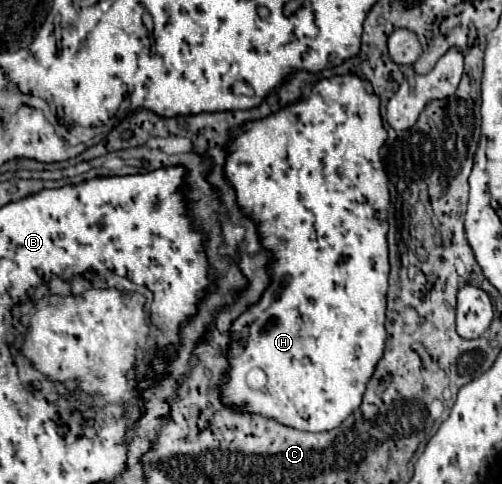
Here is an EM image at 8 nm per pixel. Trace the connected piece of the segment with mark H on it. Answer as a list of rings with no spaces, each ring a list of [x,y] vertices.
[[[343,75],[343,77],[333,77],[333,79],[323,79],[319,81],[311,95],[295,105],[289,105],[281,111],[277,111],[275,115],[267,117],[267,119],[261,119],[261,121],[251,121],[247,125],[243,125],[241,129],[241,135],[237,135],[233,139],[233,143],[229,145],[229,157],[227,157],[227,163],[225,163],[225,175],[227,179],[233,183],[235,191],[237,191],[237,203],[241,205],[243,213],[251,215],[257,223],[259,223],[259,233],[261,233],[261,243],[265,249],[273,251],[275,253],[275,263],[269,265],[269,275],[273,277],[273,287],[269,287],[263,295],[263,299],[253,305],[247,313],[243,313],[231,327],[231,349],[229,349],[229,385],[221,385],[221,401],[229,401],[229,405],[241,405],[243,409],[253,409],[253,413],[261,413],[265,417],[277,417],[277,421],[281,421],[283,425],[289,425],[289,427],[295,427],[299,431],[331,431],[335,427],[339,427],[359,405],[361,405],[361,399],[363,399],[363,393],[365,393],[365,387],[367,387],[367,381],[369,377],[373,375],[373,369],[377,365],[377,361],[381,359],[383,355],[383,347],[385,347],[385,295],[387,295],[387,275],[389,275],[389,259],[387,259],[387,209],[389,209],[389,183],[387,183],[387,177],[385,177],[385,171],[383,171],[383,165],[381,165],[381,159],[379,159],[379,149],[381,145],[385,143],[385,129],[383,129],[383,121],[381,121],[381,113],[379,113],[379,101],[377,97],[373,97],[373,93],[369,93],[365,81],[361,81],[359,77],[353,77],[353,75]]]

